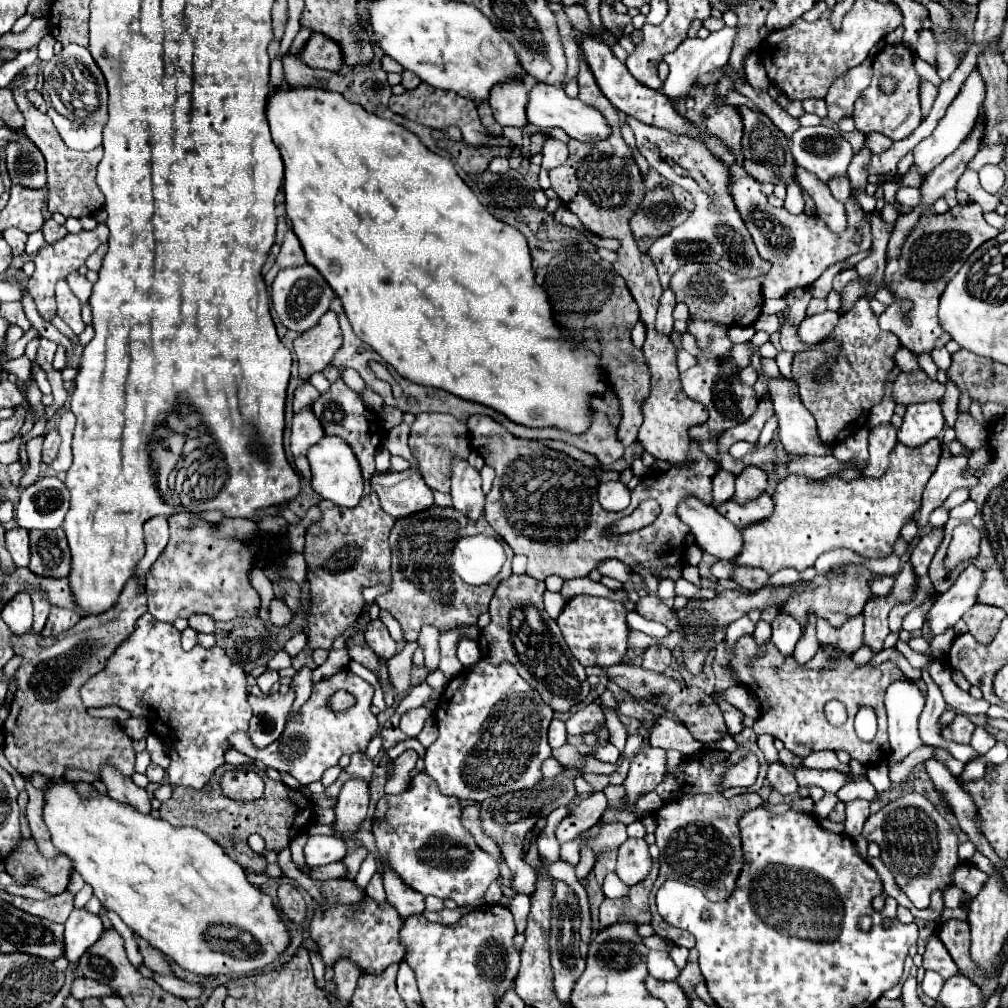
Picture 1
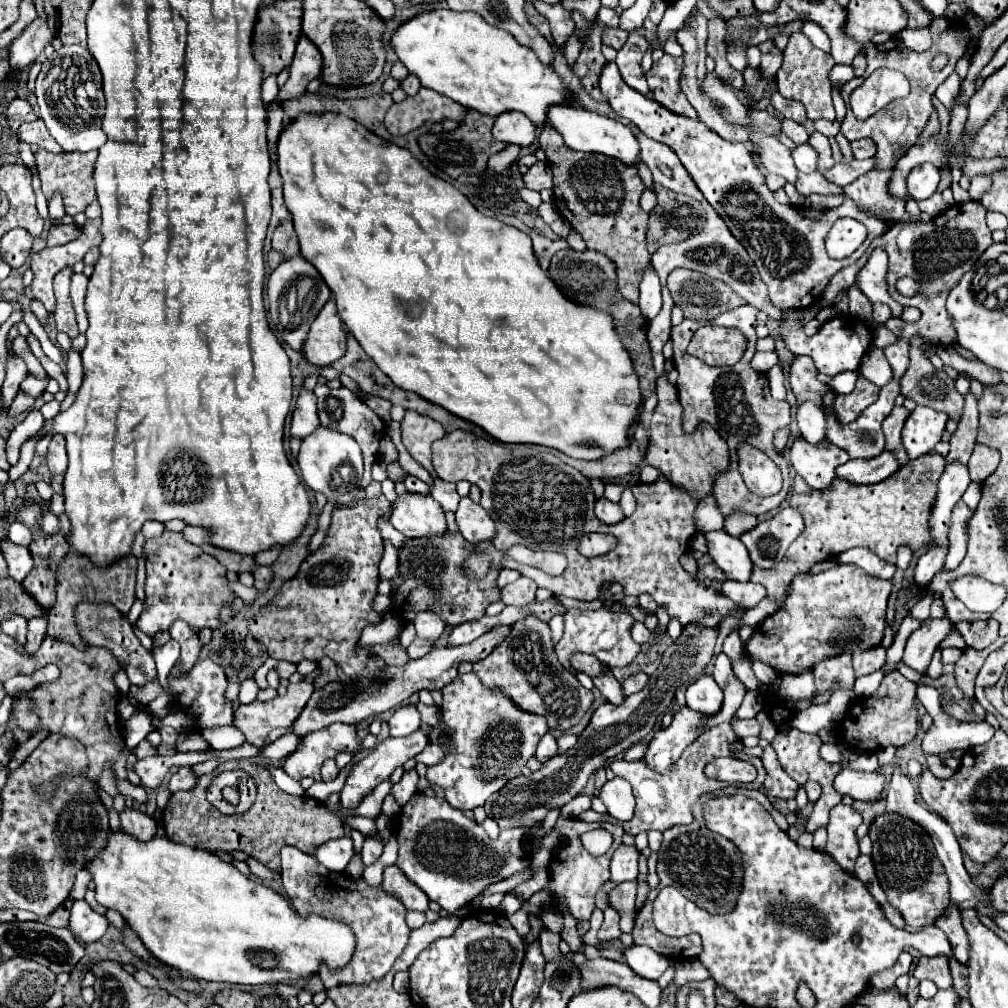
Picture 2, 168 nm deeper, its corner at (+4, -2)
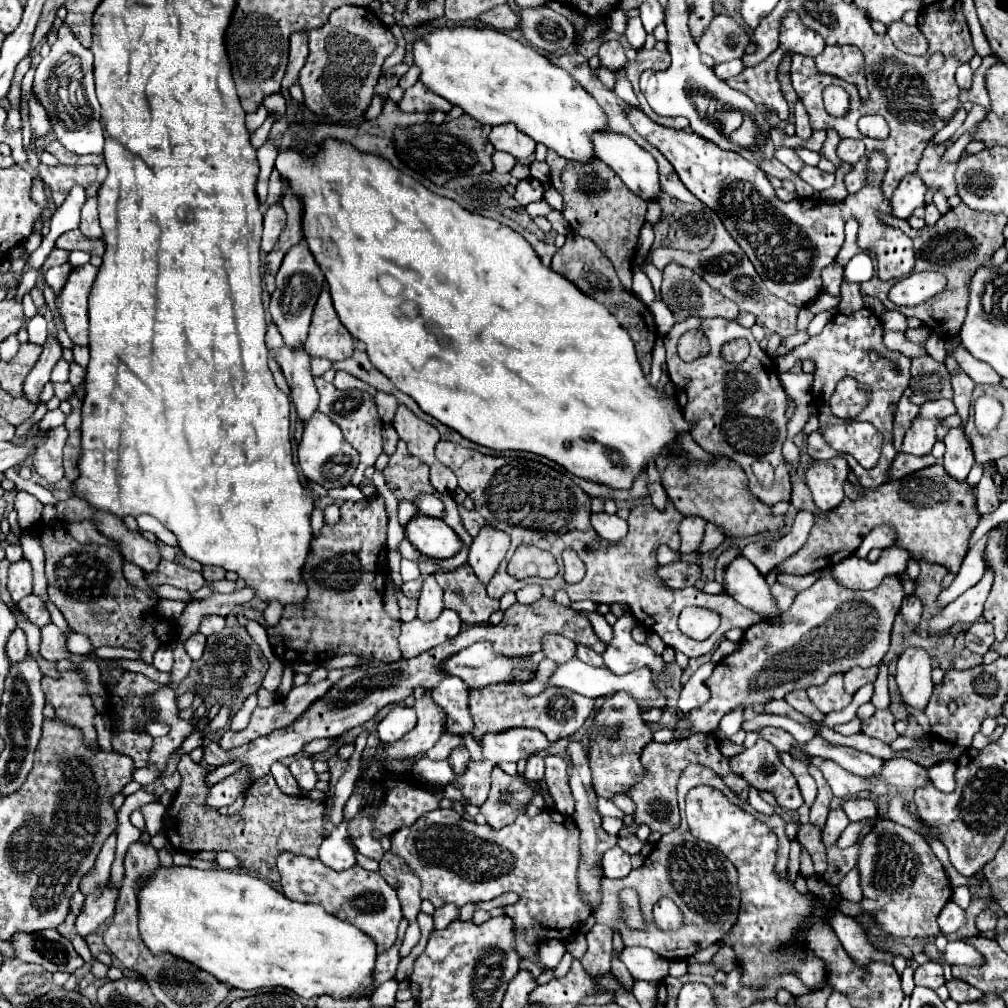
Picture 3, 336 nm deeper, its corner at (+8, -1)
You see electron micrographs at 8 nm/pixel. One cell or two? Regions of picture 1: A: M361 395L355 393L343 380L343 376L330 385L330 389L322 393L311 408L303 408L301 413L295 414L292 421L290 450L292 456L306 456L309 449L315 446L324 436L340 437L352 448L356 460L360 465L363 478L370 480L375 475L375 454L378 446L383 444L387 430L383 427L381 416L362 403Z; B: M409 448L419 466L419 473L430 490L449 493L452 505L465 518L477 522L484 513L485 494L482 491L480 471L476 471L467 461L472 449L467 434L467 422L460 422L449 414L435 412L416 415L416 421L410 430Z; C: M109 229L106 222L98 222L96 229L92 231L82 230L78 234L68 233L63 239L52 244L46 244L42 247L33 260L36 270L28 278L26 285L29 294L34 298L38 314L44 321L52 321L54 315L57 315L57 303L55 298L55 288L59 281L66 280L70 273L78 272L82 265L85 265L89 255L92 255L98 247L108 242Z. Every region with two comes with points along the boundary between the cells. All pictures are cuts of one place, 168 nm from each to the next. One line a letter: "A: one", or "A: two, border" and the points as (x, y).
A: two, border (311, 408), (310, 410), (323, 428), (325, 435)
B: two, border (466, 459), (457, 454), (451, 460), (449, 492)
C: one

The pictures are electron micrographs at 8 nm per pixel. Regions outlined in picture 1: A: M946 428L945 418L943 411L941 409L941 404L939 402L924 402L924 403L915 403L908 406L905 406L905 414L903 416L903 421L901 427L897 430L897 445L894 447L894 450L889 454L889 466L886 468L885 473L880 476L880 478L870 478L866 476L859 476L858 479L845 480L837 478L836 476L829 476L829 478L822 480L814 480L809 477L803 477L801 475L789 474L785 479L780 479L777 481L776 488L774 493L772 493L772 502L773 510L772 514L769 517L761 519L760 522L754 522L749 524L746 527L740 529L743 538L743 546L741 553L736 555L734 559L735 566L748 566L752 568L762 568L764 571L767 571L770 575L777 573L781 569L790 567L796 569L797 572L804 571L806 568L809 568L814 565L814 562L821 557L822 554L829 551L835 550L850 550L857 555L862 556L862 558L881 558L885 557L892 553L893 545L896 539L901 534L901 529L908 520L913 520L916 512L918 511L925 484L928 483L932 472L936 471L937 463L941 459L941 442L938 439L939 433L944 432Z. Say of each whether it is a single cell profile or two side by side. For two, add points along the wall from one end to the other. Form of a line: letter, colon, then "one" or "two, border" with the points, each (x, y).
A: two, border (937, 438), (930, 438), (922, 444), (912, 447), (902, 442), (897, 442)

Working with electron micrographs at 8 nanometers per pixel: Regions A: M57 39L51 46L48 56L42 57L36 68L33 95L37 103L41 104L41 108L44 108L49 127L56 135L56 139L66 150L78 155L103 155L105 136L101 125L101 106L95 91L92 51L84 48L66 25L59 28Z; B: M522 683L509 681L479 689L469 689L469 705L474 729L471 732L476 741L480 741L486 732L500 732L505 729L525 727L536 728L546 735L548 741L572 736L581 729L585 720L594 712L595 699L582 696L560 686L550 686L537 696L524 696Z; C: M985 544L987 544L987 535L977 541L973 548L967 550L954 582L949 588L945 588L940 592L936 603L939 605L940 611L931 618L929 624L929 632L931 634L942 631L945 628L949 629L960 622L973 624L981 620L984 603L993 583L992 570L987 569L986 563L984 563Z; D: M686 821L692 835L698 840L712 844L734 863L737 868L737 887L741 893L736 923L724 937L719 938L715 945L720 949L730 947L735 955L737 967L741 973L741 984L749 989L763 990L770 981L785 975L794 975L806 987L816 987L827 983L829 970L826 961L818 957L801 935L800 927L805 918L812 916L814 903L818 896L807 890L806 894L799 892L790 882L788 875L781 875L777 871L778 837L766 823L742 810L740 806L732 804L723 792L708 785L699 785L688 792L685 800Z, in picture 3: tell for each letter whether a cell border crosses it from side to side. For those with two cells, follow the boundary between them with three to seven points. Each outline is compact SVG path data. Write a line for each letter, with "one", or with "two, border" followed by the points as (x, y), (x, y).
A: one
B: one
C: two, border (986, 568), (975, 584), (940, 609)
D: one

